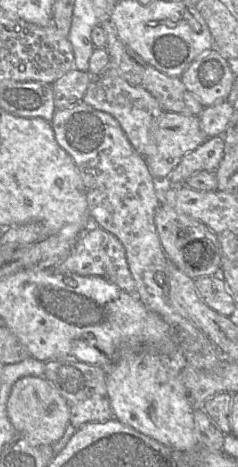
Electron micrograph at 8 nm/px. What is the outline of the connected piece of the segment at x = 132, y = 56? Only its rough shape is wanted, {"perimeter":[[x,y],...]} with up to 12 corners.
{"perimeter":[[110,18],[109,66],[156,98],[164,112],[199,116],[205,107],[180,77],[157,70],[119,39]]}

